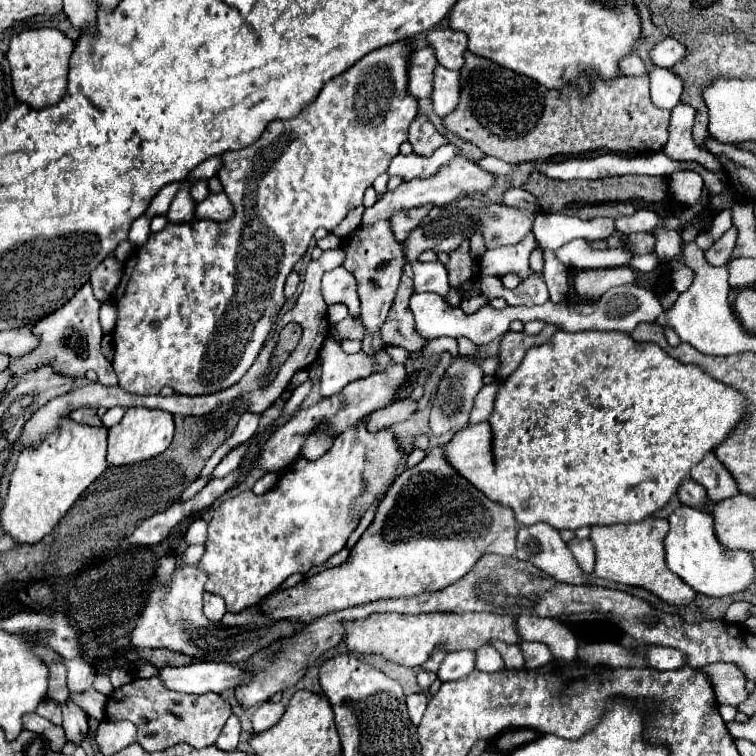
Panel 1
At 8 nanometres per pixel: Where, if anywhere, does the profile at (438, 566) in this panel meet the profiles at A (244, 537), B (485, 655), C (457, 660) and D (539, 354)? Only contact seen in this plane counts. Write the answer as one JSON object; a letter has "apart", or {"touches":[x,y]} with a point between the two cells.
{"A":{"touches":[265,597]},"B":"apart","C":"apart","D":{"touches":[477,488]}}

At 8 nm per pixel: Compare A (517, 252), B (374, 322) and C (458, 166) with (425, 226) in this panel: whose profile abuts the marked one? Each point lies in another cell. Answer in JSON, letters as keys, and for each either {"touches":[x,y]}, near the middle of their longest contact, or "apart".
{"A":{"touches":[514,243]},"B":{"touches":[403,253]},"C":{"touches":[450,201]}}

